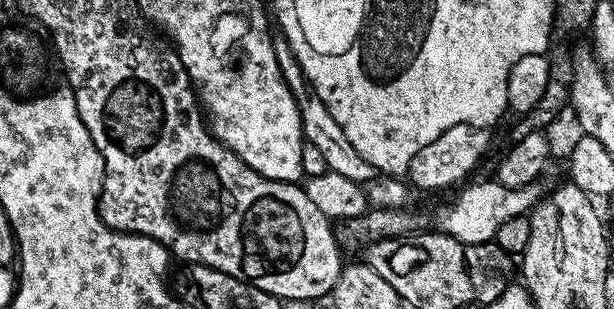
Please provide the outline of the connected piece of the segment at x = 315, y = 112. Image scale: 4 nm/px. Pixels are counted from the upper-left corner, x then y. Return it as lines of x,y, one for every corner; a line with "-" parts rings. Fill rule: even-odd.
281,35
272,40
272,45
273,51
277,55
277,63
281,67
281,75
289,87
297,105
297,111
301,115
301,127
306,144
317,147
317,151
321,151
330,172
345,175
345,179
353,179
360,183
370,183
376,180
375,168
365,159
361,159
357,147
353,147
353,143
349,143
349,139
345,139
345,131
341,127
337,127
337,119
333,119
333,115
329,115
327,104
319,98
317,91
311,88
301,63
297,63
297,55
293,55
293,47
289,47
289,43

